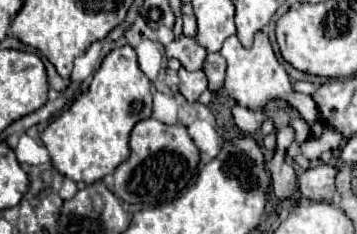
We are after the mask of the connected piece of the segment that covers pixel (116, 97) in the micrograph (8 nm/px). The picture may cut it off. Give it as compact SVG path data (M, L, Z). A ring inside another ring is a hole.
M132 46L114 48L104 56L90 86L66 110L62 110L42 132L54 168L74 180L92 184L112 174L130 156L128 136L136 122L152 114L152 82L138 68Z

